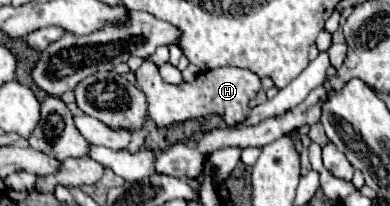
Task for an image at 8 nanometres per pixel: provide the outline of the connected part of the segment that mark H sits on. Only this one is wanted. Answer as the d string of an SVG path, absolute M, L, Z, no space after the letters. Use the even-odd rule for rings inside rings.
M143 62L135 72L137 86L145 92L149 102L149 116L159 128L167 128L171 124L179 124L193 118L205 118L209 114L219 114L227 126L241 124L245 116L249 116L249 102L261 90L261 78L251 70L243 68L217 68L199 74L195 82L181 82L181 84L165 84L159 76L159 70L151 62Z

